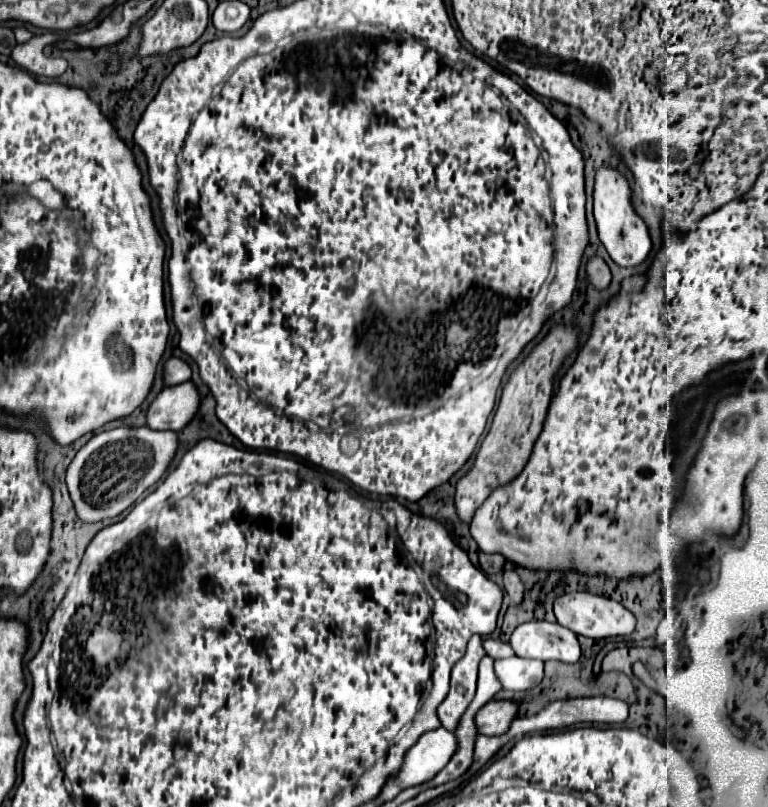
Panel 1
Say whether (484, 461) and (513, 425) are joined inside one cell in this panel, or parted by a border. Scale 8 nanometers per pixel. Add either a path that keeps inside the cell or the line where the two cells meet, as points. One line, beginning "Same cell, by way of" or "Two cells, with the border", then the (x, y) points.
Same cell, by way of (501, 442)

